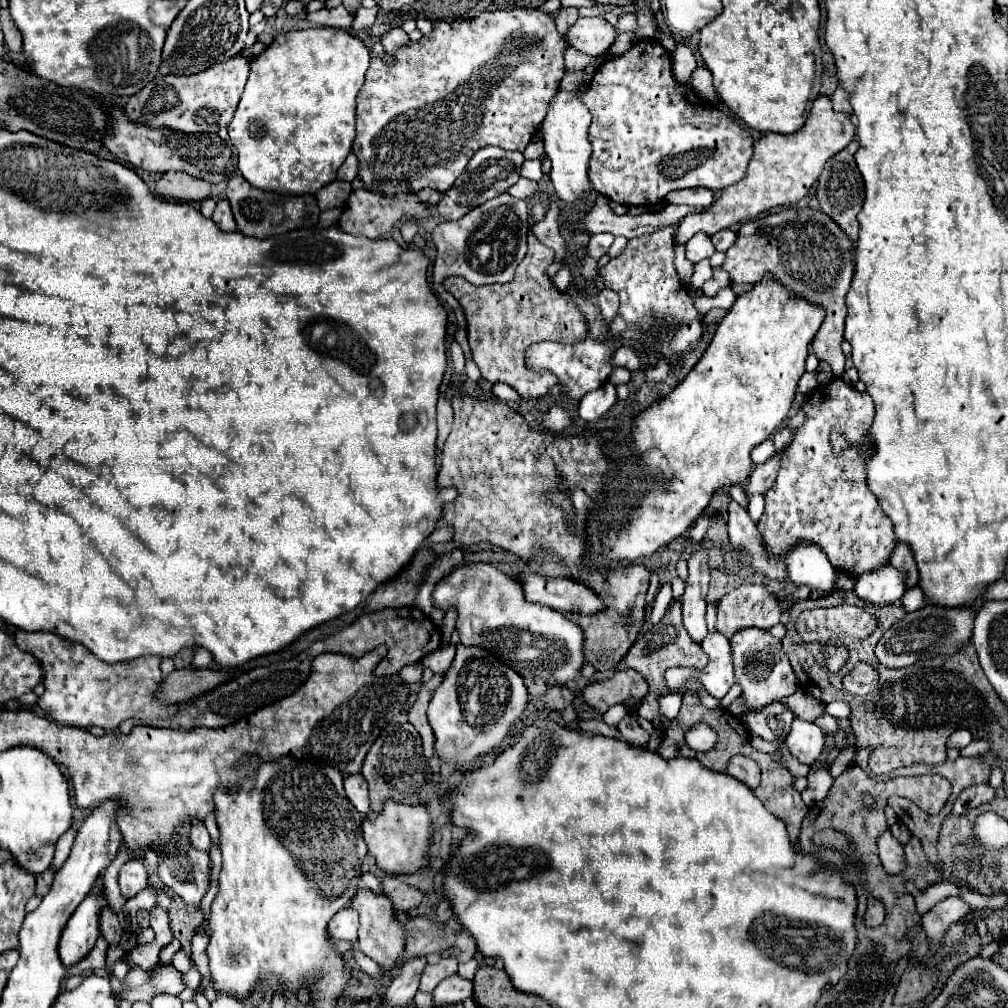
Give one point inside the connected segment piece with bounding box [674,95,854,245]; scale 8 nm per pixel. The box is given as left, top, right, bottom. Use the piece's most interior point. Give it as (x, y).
(783, 167)

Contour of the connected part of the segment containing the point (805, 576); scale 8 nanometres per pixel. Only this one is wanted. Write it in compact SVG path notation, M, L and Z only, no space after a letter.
M798 539L786 553L784 561L790 569L792 585L808 585L812 589L820 589L822 593L834 587L836 569L816 543Z

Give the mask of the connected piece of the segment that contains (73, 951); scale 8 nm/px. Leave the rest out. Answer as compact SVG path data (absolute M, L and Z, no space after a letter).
M96 883L88 893L88 897L72 913L62 931L58 953L64 965L76 965L90 953L100 935L98 925L100 925L100 911L104 905L106 905L104 889L100 883Z

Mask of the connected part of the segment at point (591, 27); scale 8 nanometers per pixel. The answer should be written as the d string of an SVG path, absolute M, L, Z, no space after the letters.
M578 17L564 35L566 43L586 55L604 55L616 39L616 29L602 17Z

